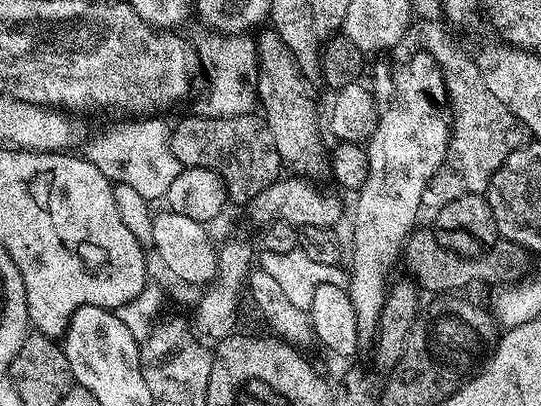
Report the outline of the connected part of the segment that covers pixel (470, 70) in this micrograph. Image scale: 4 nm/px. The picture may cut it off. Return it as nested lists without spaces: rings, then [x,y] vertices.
[[[441,20],[439,21],[422,21],[418,25],[418,41],[422,44],[419,46],[425,52],[430,53],[434,57],[434,62],[441,67],[442,78],[446,84],[448,105],[452,110],[450,146],[445,159],[442,160],[441,167],[435,171],[434,177],[426,182],[426,190],[422,196],[422,208],[426,211],[437,211],[448,207],[448,203],[452,203],[452,199],[460,199],[460,195],[485,194],[489,187],[489,181],[496,175],[497,169],[512,151],[516,151],[524,144],[524,138],[522,138],[522,133],[524,137],[524,126],[518,120],[518,116],[512,111],[508,111],[508,107],[504,107],[504,103],[500,103],[500,99],[496,99],[496,95],[492,95],[492,91],[488,91],[488,87],[478,75],[478,64],[474,62],[473,56],[469,52],[466,54],[454,42],[453,35],[449,33],[451,30]]]

